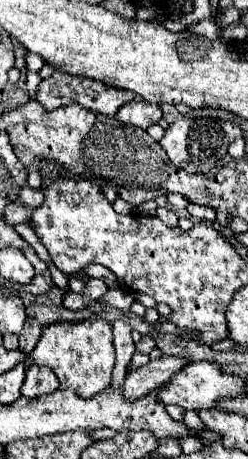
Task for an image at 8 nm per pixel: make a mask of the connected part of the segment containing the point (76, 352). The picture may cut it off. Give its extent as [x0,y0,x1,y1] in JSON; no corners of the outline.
[30,317,114,399]

